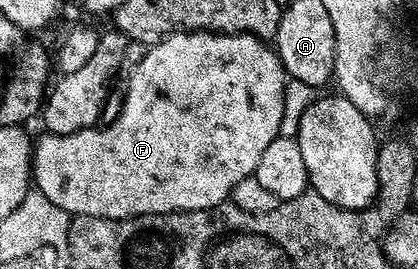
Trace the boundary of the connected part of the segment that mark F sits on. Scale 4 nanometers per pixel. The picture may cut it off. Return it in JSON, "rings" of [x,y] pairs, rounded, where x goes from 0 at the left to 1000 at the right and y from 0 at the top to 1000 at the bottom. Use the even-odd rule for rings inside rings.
{"rings":[[[416,115],[411,130],[402,130],[385,160],[368,160],[354,178],[356,190],[328,234],[328,253],[318,264],[318,283],[309,294],[309,327],[299,338],[299,387],[289,398],[289,431],[273,450],[263,472],[242,472],[244,465],[225,465],[206,472],[201,487],[182,487],[167,502],[120,502],[100,498],[100,517],[86,520],[84,543],[77,550],[77,632],[74,665],[84,684],[86,706],[103,717],[103,732],[112,732],[112,747],[122,747],[132,762],[141,762],[141,777],[165,788],[167,803],[179,799],[225,799],[239,814],[316,814],[321,799],[378,799],[392,784],[493,784],[498,770],[526,773],[531,758],[550,736],[553,714],[562,684],[584,665],[598,662],[612,639],[620,613],[620,584],[629,584],[629,554],[639,554],[639,539],[648,539],[648,524],[658,524],[667,509],[667,450],[679,413],[679,338],[687,305],[682,249],[672,234],[672,216],[663,208],[660,186],[651,171],[644,175],[632,160],[632,141],[617,138],[605,123],[569,123],[562,130],[533,130],[505,115]]]}

